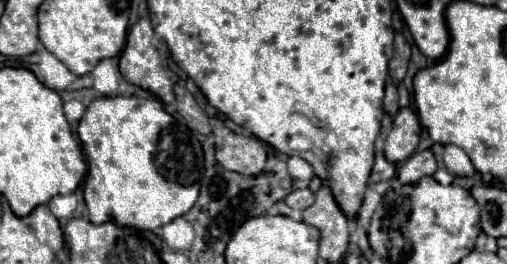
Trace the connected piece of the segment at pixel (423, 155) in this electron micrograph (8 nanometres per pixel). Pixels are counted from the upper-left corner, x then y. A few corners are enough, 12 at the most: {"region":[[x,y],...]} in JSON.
{"region":[[429,150],[407,158],[399,168],[401,184],[433,176],[437,170]]}

